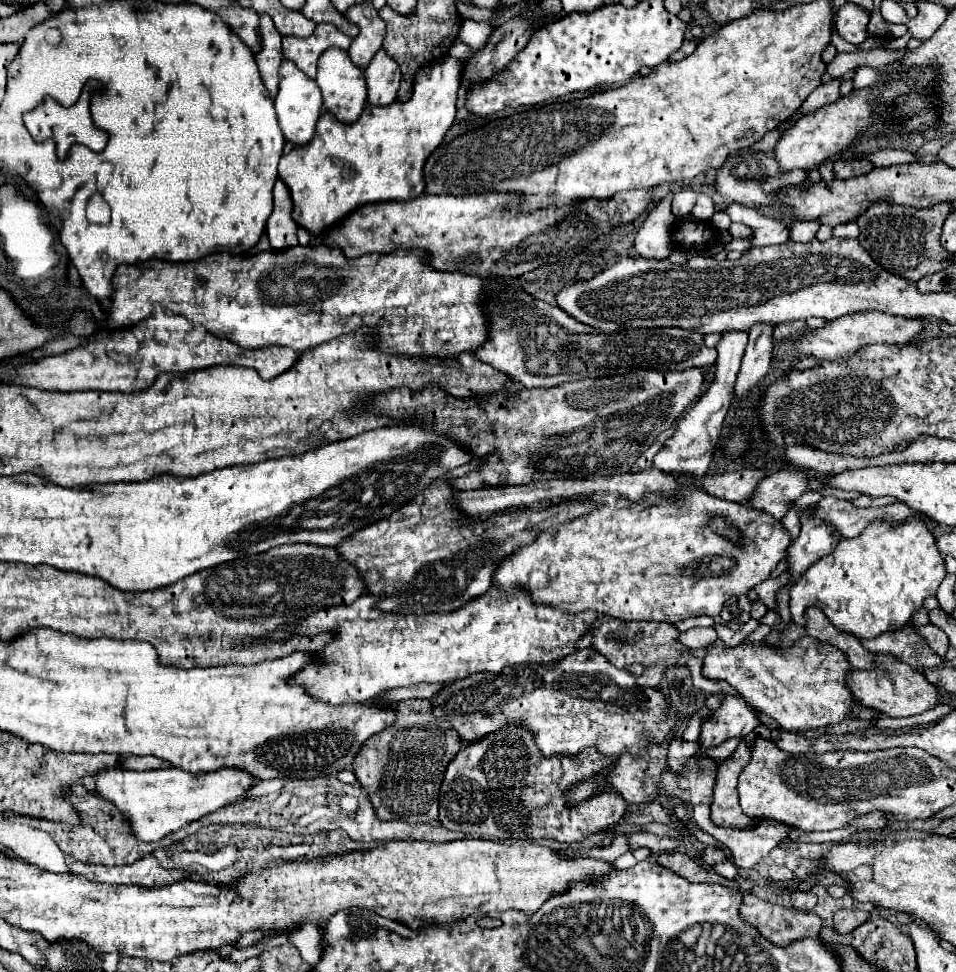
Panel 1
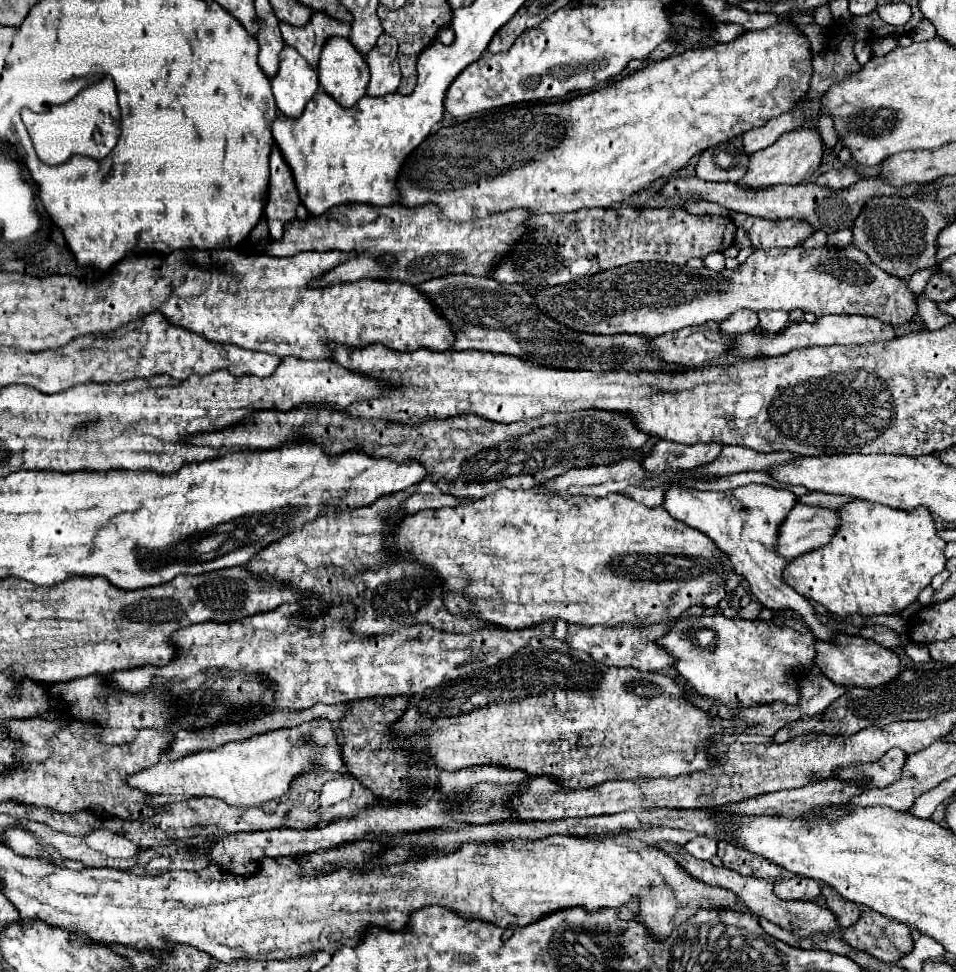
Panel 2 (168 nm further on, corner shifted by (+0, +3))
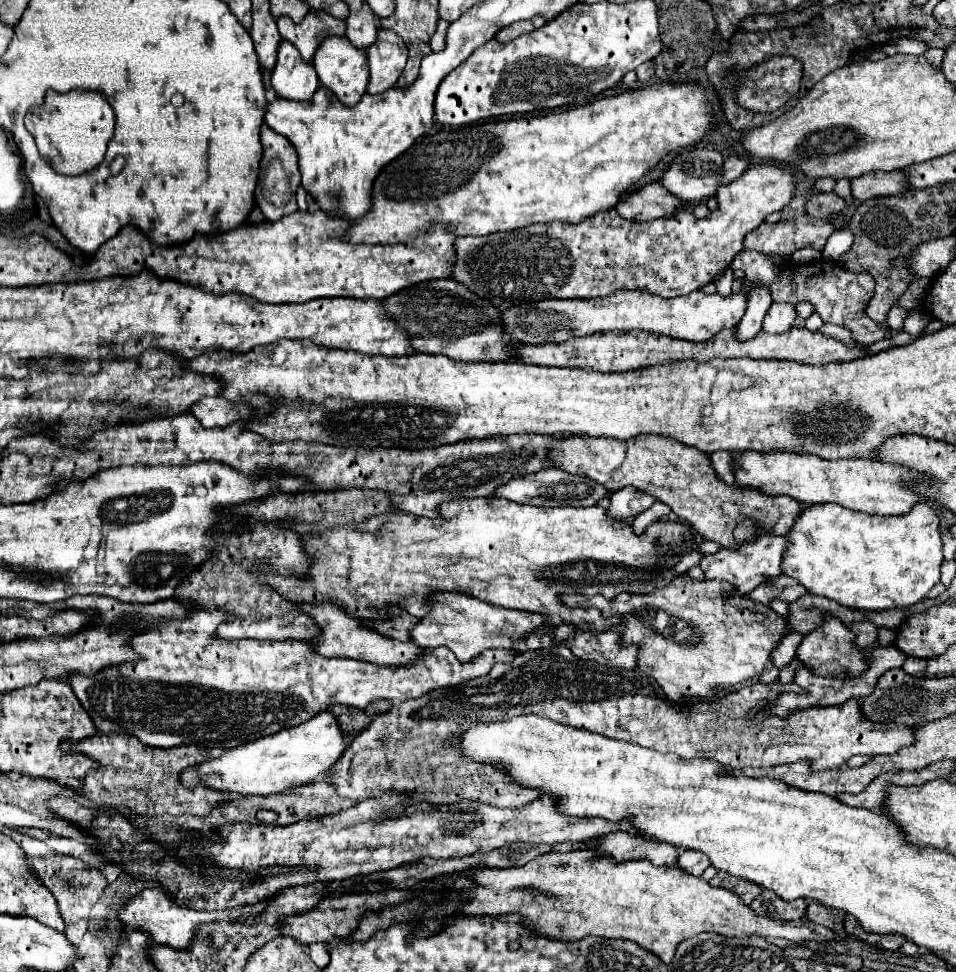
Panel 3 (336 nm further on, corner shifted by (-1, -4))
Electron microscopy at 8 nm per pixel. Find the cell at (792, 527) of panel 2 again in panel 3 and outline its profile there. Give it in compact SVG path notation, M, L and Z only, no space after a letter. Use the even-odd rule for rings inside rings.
M760 535L760 539L756 539L756 543L744 545L744 547L740 547L740 551L720 549L714 555L704 555L704 559L700 561L700 567L706 575L706 579L726 581L730 585L728 593L748 595L752 589L756 589L762 583L764 575L776 577L782 573L781 563L786 547L788 547L788 535Z

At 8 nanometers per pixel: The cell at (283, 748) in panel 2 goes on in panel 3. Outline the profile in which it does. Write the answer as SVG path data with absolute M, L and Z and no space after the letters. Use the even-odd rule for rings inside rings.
M324 711L312 717L308 723L234 747L222 757L200 763L200 767L188 767L188 771L180 773L180 783L188 789L204 785L216 791L228 791L246 797L266 797L274 793L284 793L316 777L324 777L328 769L340 759L344 745L346 737L342 735L336 719L332 717L332 713Z

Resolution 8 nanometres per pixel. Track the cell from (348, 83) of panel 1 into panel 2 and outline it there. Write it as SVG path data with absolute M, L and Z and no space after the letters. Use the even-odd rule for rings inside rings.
M335 36L335 38L327 40L327 44L323 46L323 52L321 52L321 58L319 58L317 74L319 74L319 84L325 88L325 92L329 96L333 96L345 108L355 106L361 100L361 96L365 94L367 84L369 84L367 62L365 62L363 54L355 50L355 46L349 42L349 38Z

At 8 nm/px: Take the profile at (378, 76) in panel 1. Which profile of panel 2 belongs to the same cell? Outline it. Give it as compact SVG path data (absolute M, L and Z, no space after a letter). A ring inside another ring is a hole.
M381 34L377 44L371 48L371 52L365 56L371 80L367 86L367 94L371 96L385 96L397 90L401 72L399 72L399 60L397 60L397 40L389 34Z

